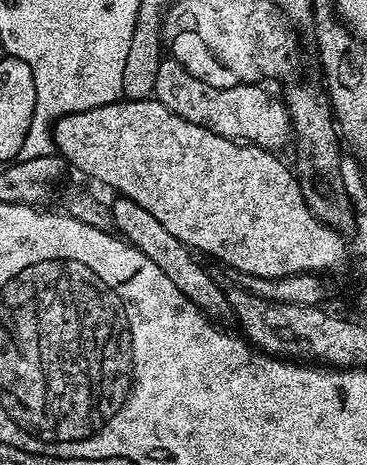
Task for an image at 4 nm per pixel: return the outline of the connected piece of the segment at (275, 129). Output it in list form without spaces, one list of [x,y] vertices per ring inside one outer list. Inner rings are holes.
[[[165,60],[158,70],[155,98],[171,112],[183,116],[183,120],[199,124],[224,138],[256,144],[274,152],[281,152],[288,142],[290,145],[293,125],[289,122],[284,101],[280,97],[272,98],[257,86],[233,86],[230,90],[220,90],[217,86],[208,86],[179,63]]]

